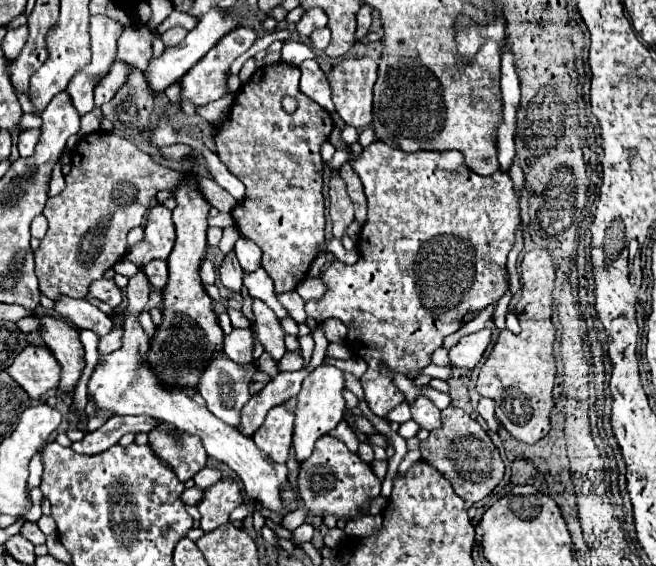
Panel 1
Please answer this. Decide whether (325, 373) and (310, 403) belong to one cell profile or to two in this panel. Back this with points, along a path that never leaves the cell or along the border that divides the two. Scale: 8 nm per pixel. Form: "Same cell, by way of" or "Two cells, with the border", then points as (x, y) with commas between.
Same cell, by way of (326, 389)

